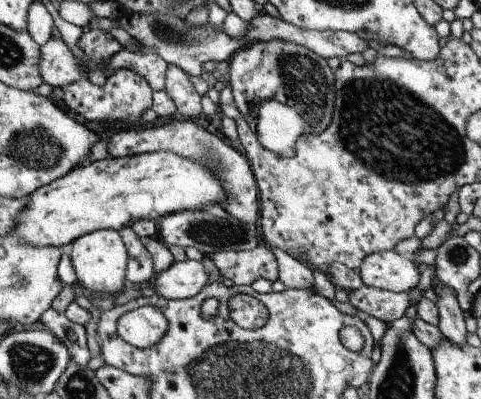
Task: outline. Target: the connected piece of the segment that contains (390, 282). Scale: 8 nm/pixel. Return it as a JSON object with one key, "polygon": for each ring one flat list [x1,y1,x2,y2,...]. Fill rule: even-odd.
{"polygon":[[389,250,368,255,359,275,365,285,405,293,417,287,423,274,410,256]]}

